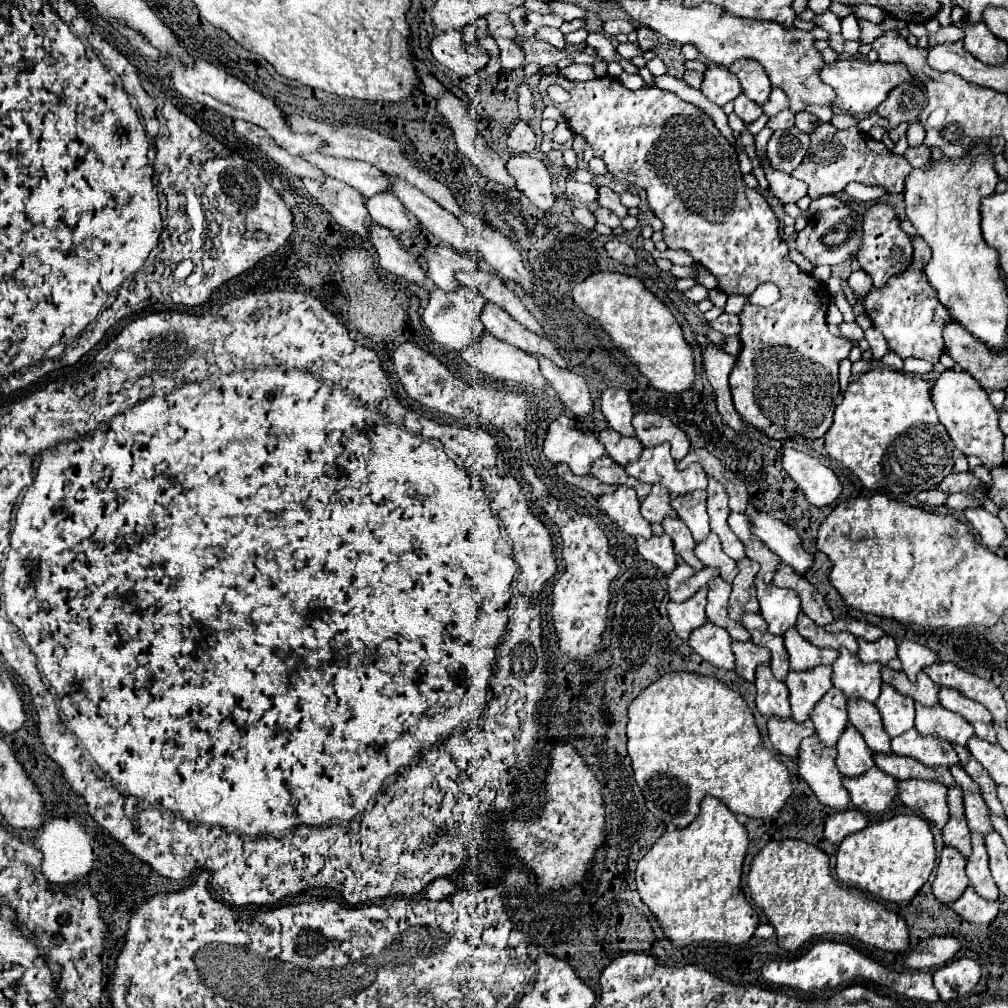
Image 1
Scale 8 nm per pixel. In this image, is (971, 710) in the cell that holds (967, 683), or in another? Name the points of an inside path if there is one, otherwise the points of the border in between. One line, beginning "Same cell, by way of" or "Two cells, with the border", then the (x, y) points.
Two cells, with the border (940, 687), (955, 689), (962, 693), (962, 695), (985, 705), (992, 714), (993, 724), (995, 724)

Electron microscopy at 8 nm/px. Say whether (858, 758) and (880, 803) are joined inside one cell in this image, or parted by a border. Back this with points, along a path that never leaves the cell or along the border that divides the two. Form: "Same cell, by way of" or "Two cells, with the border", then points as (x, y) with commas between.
Two cells, with the border (843, 777), (859, 777), (860, 775), (862, 775), (862, 773), (868, 772), (868, 769), (871, 769), (875, 766)

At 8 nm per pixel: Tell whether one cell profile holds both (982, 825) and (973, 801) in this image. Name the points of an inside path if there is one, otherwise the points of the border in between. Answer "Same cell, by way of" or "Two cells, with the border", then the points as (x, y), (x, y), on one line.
Same cell, by way of (981, 812)

